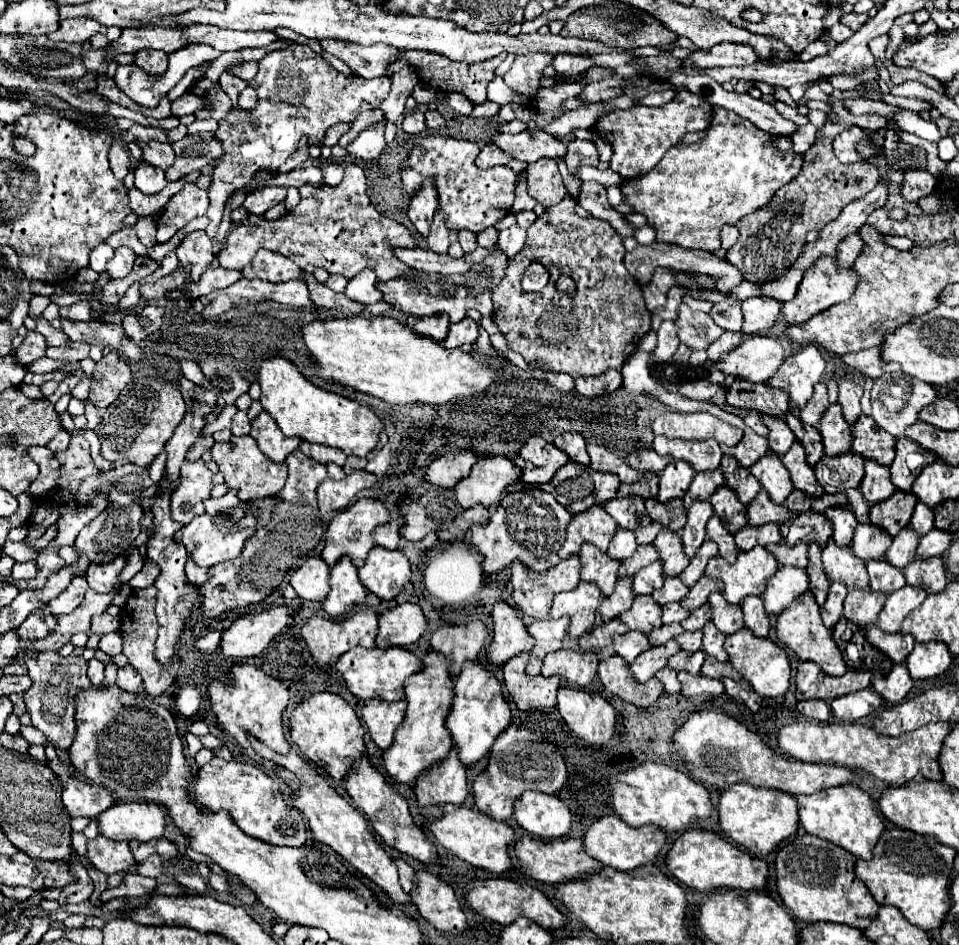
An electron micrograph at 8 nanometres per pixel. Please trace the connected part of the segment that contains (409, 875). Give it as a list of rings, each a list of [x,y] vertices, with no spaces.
[[[395,860],[395,864],[399,866],[399,880],[401,880],[403,890],[405,890],[405,892],[411,892],[413,880],[415,880],[415,870],[413,870],[413,866],[409,866],[409,864],[403,862],[403,860]]]

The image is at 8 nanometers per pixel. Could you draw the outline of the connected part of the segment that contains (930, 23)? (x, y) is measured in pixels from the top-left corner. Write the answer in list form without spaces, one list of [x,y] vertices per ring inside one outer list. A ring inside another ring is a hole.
[[[929,19],[927,22],[925,22],[924,24],[922,24],[920,26],[918,35],[913,38],[905,39],[904,44],[907,45],[907,44],[912,43],[916,40],[922,39],[922,38],[926,37],[927,35],[929,35],[933,32],[936,32],[937,30],[938,30],[937,24],[932,19]]]

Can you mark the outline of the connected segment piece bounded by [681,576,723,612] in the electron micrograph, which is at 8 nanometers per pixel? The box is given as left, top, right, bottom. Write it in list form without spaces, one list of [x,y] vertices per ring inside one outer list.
[[[703,576],[703,578],[689,590],[687,598],[681,600],[681,606],[687,608],[689,612],[693,612],[693,610],[697,610],[699,606],[707,604],[707,598],[709,598],[711,592],[721,592],[721,590],[723,590],[723,582]]]

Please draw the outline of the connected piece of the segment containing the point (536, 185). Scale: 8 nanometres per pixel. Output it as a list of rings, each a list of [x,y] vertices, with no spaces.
[[[541,158],[539,162],[529,164],[527,190],[529,190],[529,196],[533,196],[545,208],[559,204],[567,196],[567,190],[561,182],[557,162],[551,158]]]

